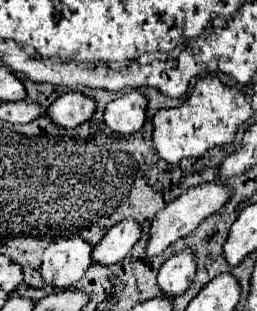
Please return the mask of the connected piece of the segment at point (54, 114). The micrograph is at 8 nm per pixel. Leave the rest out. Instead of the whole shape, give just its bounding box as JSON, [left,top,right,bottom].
[46,93,96,127]

